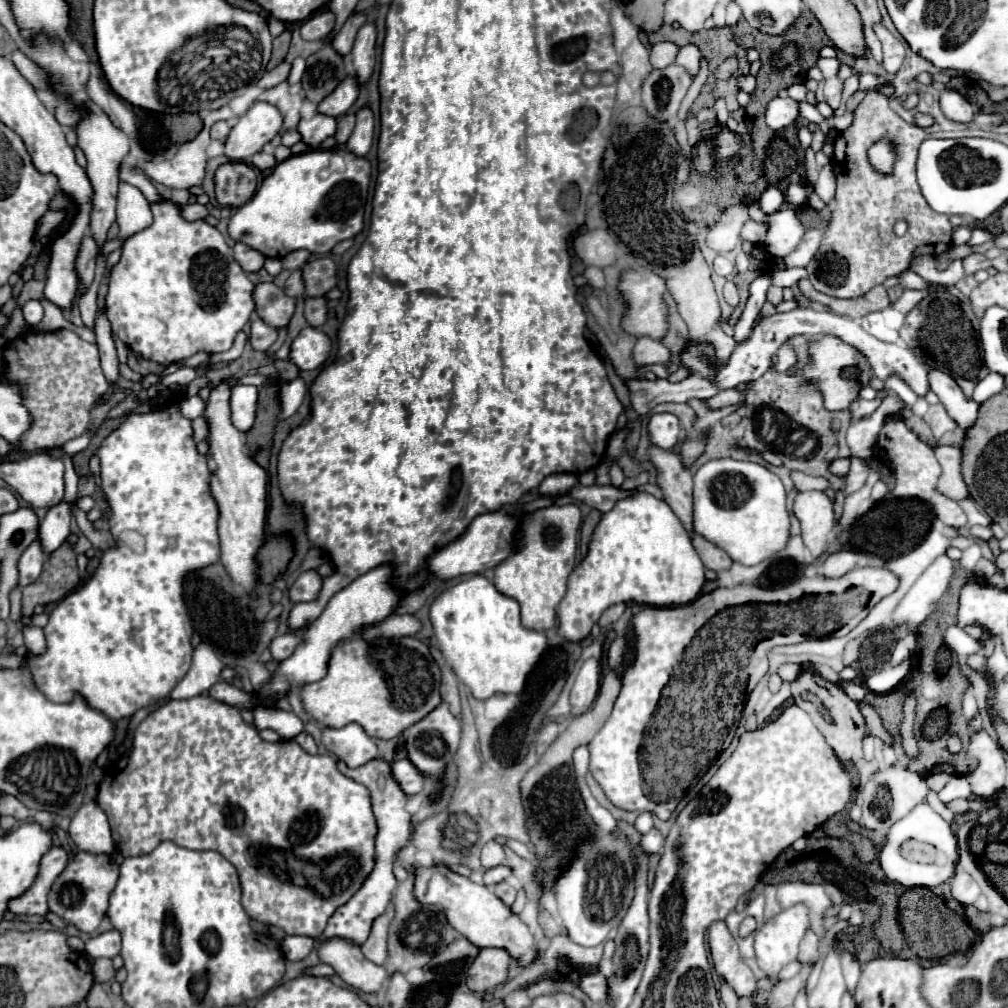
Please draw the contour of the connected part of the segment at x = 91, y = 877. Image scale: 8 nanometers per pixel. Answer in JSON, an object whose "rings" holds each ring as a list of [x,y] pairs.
{"rings":[[[79,851],[73,861],[65,867],[65,871],[55,879],[49,891],[49,911],[63,917],[67,923],[75,925],[79,931],[93,933],[101,919],[107,913],[111,891],[119,879],[119,865],[111,855],[93,855]]]}

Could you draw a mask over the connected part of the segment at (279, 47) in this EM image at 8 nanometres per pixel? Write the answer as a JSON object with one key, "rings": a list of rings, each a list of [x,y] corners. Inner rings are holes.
{"rings":[[[283,31],[279,37],[273,39],[273,55],[271,55],[271,61],[267,63],[267,69],[277,67],[285,59],[287,49],[289,49],[289,41],[291,41],[291,31]]]}

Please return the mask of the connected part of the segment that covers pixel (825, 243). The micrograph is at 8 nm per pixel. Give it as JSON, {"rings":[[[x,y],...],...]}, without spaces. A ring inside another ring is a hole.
{"rings":[[[867,93],[855,109],[853,123],[835,139],[833,169],[839,175],[839,197],[817,255],[807,265],[807,279],[813,287],[831,297],[861,297],[889,277],[909,269],[915,255],[941,255],[951,245],[951,223],[947,215],[931,211],[923,199],[917,179],[915,161],[921,141],[929,135],[903,121],[881,93]],[[879,139],[889,139],[895,151],[893,173],[883,175],[867,159],[867,151]],[[897,219],[909,223],[901,243],[893,243],[893,225]]]}

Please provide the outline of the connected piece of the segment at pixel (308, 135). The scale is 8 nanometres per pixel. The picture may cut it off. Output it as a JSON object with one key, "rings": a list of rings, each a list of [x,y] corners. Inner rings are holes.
{"rings":[[[317,113],[313,119],[301,119],[297,131],[307,147],[319,149],[327,137],[335,135],[335,117]]]}

